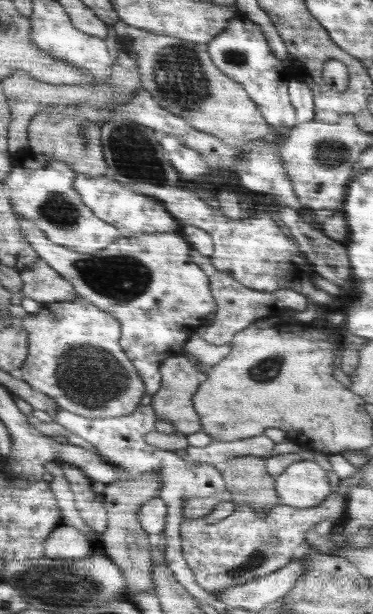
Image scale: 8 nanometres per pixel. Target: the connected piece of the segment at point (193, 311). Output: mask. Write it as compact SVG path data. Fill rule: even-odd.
M16 215L16 219L27 243L35 250L39 259L43 259L65 280L71 281L77 295L119 319L122 324L121 349L143 377L149 396L155 395L161 388L159 366L171 357L180 356L188 336L197 332L202 325L201 320L209 312L215 312L215 299L209 292L209 279L201 267L190 259L189 252L192 246L178 233L141 234L136 238L121 237L103 252L73 252L72 249L54 244L47 239L44 230L33 225L33 221L21 215Z

